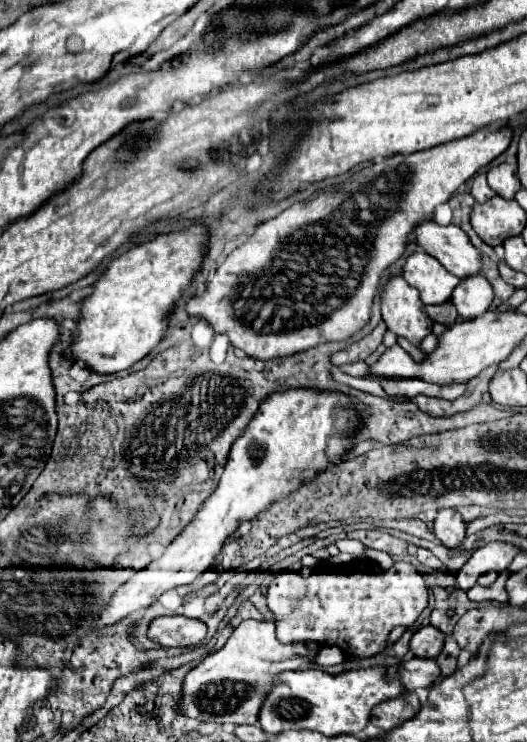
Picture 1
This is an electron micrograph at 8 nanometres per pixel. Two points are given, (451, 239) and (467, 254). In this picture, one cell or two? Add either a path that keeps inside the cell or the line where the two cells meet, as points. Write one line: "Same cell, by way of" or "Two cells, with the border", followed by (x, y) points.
Same cell, by way of (460, 245)

